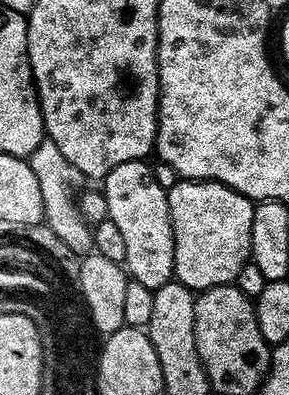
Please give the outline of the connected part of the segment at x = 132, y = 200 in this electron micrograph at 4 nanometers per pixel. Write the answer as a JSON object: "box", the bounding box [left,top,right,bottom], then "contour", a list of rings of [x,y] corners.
{"box":[100,159,174,291],"contour":[[[137,159],[124,161],[124,165],[116,165],[116,169],[112,169],[112,173],[108,173],[105,179],[101,180],[100,194],[106,198],[107,216],[118,226],[124,237],[124,270],[127,276],[155,291],[160,285],[174,279],[174,234],[166,196],[167,188],[162,187],[161,181],[154,176],[154,171],[148,164],[149,162]]]}

